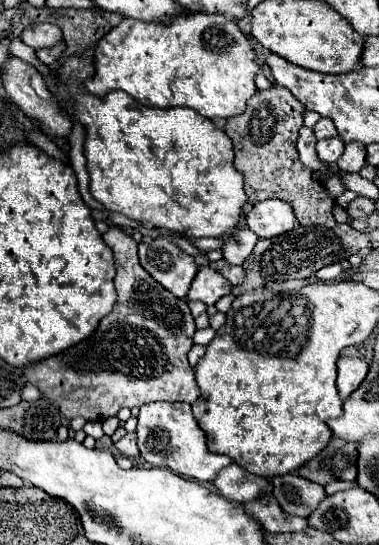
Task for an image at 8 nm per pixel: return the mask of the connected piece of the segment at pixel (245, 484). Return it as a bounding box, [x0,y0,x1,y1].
[214,462,270,504]

